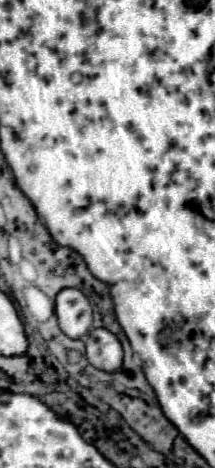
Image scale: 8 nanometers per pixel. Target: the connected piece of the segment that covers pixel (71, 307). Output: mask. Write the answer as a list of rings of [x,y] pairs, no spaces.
[[[64,288],[56,296],[56,318],[60,330],[72,338],[80,340],[92,328],[92,308],[86,296],[76,288]]]

